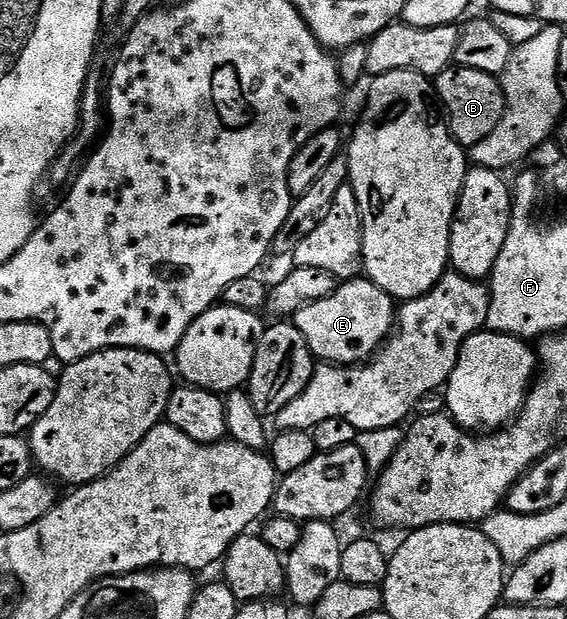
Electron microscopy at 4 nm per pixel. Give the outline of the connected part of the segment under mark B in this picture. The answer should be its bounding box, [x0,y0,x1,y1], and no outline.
[435,66,506,150]

